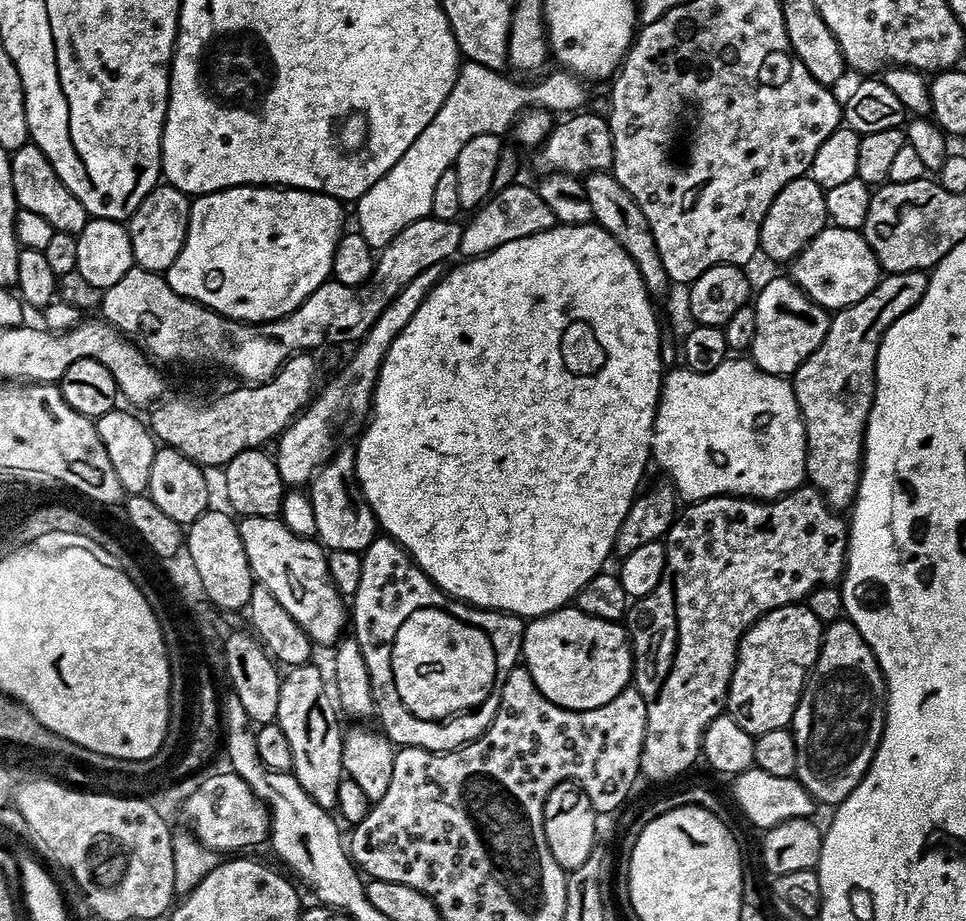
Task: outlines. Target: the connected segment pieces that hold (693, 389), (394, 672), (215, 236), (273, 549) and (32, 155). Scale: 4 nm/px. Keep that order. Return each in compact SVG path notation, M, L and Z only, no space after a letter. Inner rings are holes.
M729 358L718 366L718 370L695 372L686 366L679 366L673 372L665 371L660 385L660 405L656 407L656 417L652 427L652 460L665 472L667 479L685 501L705 500L711 496L751 496L753 500L777 500L779 496L793 492L806 480L806 434L804 419L798 402L794 398L791 379L774 374L766 374L748 358Z
M380 534L370 542L370 546L362 553L362 579L358 582L358 590L350 598L352 604L352 628L354 639L362 650L362 658L366 662L366 670L372 687L372 702L375 715L380 715L379 727L393 745L405 748L424 748L428 752L449 752L455 748L463 748L472 740L477 740L487 730L494 714L498 710L498 702L502 698L502 686L506 682L506 674L517 667L522 656L524 642L525 621L519 616L511 616L509 612L495 612L489 608L474 608L471 604L463 604L453 600L451 596L438 587L426 573L412 563L408 551L390 539L389 536ZM388 632L396 632L392 640L392 648L388 645Z
M243 184L220 192L205 192L191 201L186 242L168 268L167 282L187 300L197 300L213 313L229 316L229 321L255 326L280 320L330 279L334 250L346 228L340 208L341 201L333 196L307 192L305 188Z
M245 516L239 521L242 546L246 546L246 558L250 562L253 581L259 587L270 590L278 602L290 614L300 620L308 637L317 645L333 643L332 612L324 605L324 596L312 592L304 604L304 616L300 613L300 580L328 580L328 558L325 549L315 539L299 536L274 516Z
M31 142L23 144L11 153L11 161L10 175L13 178L17 205L46 218L53 232L79 236L80 231L87 226L90 219L86 206L82 206L82 202L78 202L78 198L70 194L70 190L64 185L62 178L58 178L54 166L50 166L46 154L42 154L40 147Z

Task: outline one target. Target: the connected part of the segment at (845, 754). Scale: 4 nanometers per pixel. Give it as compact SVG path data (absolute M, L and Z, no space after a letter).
M841 618L829 623L827 627L825 627L824 637L820 639L820 656L816 660L816 665L810 669L810 675L807 677L804 685L804 692L800 696L798 706L794 710L790 725L790 731L794 738L794 742L796 743L796 749L798 750L798 766L796 767L795 777L799 780L801 786L812 795L812 799L817 805L829 804L829 806L835 806L842 803L842 801L854 790L854 786L858 786L860 779L866 775L870 762L878 750L880 736L884 732L885 711L886 681L883 674L880 672L880 667L874 658L874 654L870 650L870 646L866 646L866 638L862 638L862 634L858 634L858 630L852 624L851 620L847 618Z

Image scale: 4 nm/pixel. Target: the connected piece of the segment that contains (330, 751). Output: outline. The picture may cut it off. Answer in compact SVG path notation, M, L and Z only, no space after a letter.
M309 662L283 673L274 723L282 726L282 734L286 734L290 741L292 775L298 778L302 790L306 790L306 794L310 794L318 806L332 810L338 802L340 781L345 779L342 766L344 732L340 728L341 717L337 705L329 689L328 692L324 689L323 674L314 665Z

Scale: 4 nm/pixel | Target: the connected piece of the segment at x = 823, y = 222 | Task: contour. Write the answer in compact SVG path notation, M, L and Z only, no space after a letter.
M807 174L786 182L786 186L778 190L774 202L770 202L766 218L762 218L759 251L765 252L772 260L795 260L796 255L828 224L825 191Z

